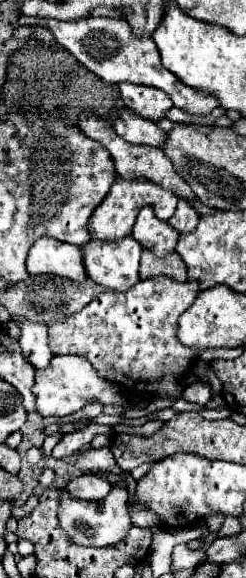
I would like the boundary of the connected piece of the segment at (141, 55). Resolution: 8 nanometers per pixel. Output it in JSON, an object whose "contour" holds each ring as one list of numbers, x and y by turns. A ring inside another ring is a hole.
{"contour":[[19,17,17,23,19,25,21,23,23,25,25,23,43,25,43,27,51,29,51,33,55,35,55,41,63,49,73,53,79,63,83,63,89,71,93,71,97,77,101,77,107,83,127,81,127,83,157,87,169,95,169,99,173,101,175,107,179,107,181,111,185,111,189,115,205,117,217,107,217,99,213,95,203,95,201,91,195,91,193,87,185,87,179,79,175,79,175,75,171,75,171,71,165,71,165,67,161,67,159,51,157,51,157,45,153,43,153,39,151,37,147,37,147,39,133,37,129,23,125,23,121,19,89,17,89,19,81,19,81,21,55,21,55,19,47,21,47,19,37,19,37,17]]}

